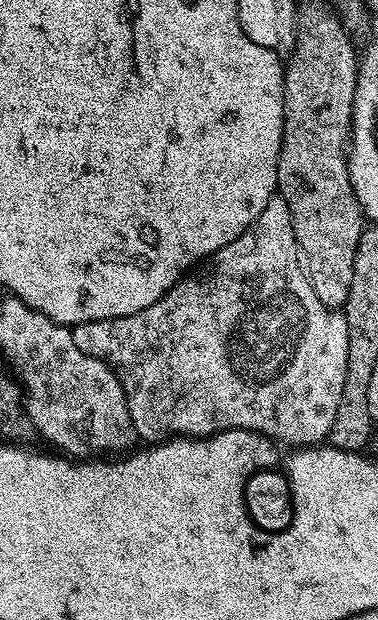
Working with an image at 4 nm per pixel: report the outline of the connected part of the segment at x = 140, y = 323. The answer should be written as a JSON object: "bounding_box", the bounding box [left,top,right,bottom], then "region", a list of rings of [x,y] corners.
{"bounding_box":[71,197,349,449],"region":[[[281,197],[271,199],[269,205],[261,209],[253,225],[249,225],[249,229],[245,229],[245,233],[241,233],[237,241],[229,241],[229,245],[212,255],[207,266],[199,269],[204,271],[196,270],[184,275],[173,285],[173,289],[169,289],[169,293],[165,293],[165,297],[161,297],[161,301],[153,301],[149,309],[129,313],[129,317],[75,324],[71,332],[77,349],[106,363],[117,377],[127,398],[129,417],[133,417],[135,433],[140,440],[162,441],[172,437],[202,439],[204,435],[216,435],[218,431],[232,431],[234,427],[240,427],[246,431],[261,433],[267,439],[275,440],[276,444],[288,443],[288,448],[291,449],[322,444],[331,434],[333,417],[337,417],[337,405],[341,405],[341,389],[345,389],[345,365],[349,361],[349,329],[342,310],[321,305],[321,301],[317,301],[317,293],[313,293],[313,285],[307,277],[297,237],[293,233],[293,217],[289,213],[287,202]]]}

